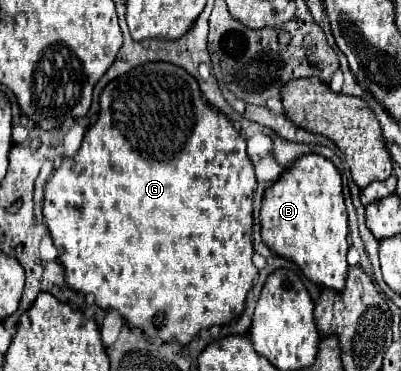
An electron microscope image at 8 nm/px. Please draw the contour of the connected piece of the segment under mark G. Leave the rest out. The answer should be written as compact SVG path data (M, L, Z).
M167 62L143 64L139 68L129 70L127 74L111 80L101 92L101 112L95 126L85 132L83 144L79 152L71 158L65 158L63 164L55 170L51 180L45 186L45 202L43 202L43 216L53 236L55 248L59 250L59 262L65 268L65 282L69 288L91 294L97 306L105 310L117 310L121 318L135 328L141 328L151 340L159 342L177 342L181 346L189 344L193 336L201 328L209 328L215 324L227 324L233 318L239 318L245 308L247 292L251 290L253 278L259 270L253 266L253 242L251 242L251 228L253 228L253 194L257 188L257 178L253 176L253 166L249 164L245 152L245 138L233 128L231 120L225 114L217 114L201 100L201 92L197 80L187 74L183 68Z

